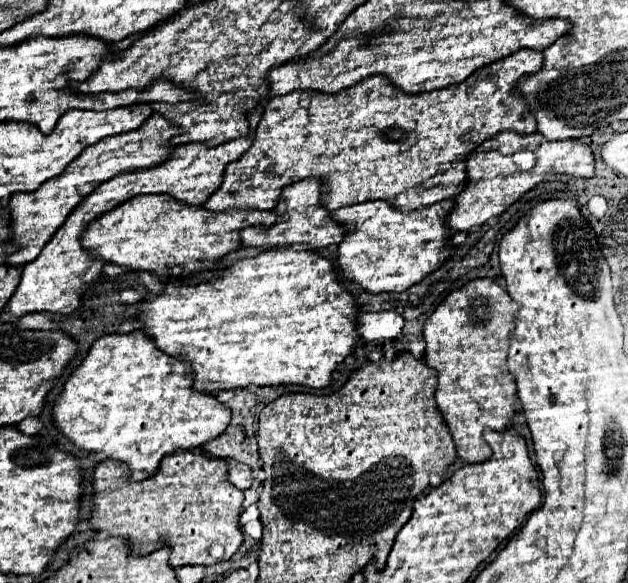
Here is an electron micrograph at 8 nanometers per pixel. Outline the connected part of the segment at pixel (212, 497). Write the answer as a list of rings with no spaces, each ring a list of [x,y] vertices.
[[[179,450],[163,461],[155,477],[139,483],[129,479],[125,463],[109,459],[97,465],[93,479],[93,527],[107,535],[133,539],[137,553],[149,553],[163,543],[171,543],[170,565],[207,567],[231,559],[243,543],[239,525],[243,491],[227,481],[227,465],[219,457]]]

